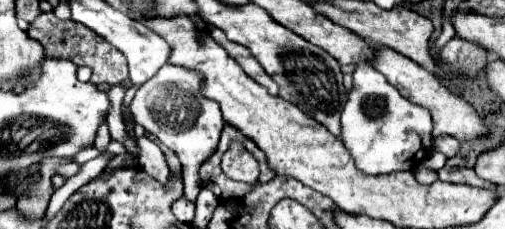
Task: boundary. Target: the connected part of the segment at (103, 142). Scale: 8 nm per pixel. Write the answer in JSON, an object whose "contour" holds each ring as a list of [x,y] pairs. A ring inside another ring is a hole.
{"contour":[[[103,122],[101,128],[99,128],[99,132],[97,132],[97,138],[95,138],[95,144],[93,144],[93,146],[95,146],[99,152],[105,152],[107,146],[109,146],[109,142],[111,142],[111,136],[109,136],[107,124]]]}

